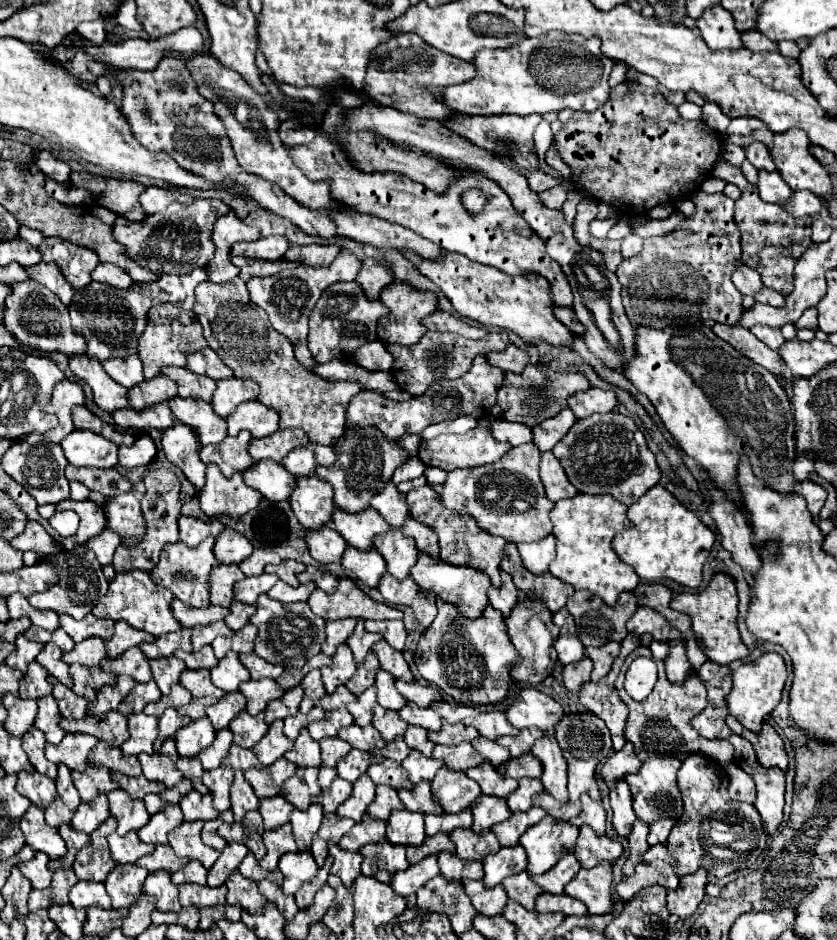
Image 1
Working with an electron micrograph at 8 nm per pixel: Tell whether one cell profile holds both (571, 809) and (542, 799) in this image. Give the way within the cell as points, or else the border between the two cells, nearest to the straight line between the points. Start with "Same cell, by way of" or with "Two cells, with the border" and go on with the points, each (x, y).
Same cell, by way of (565, 812)

